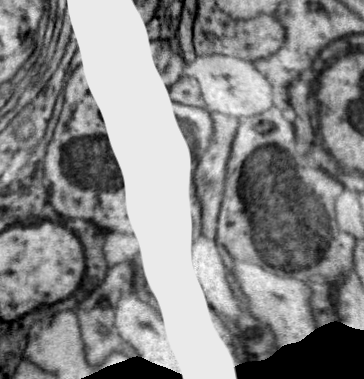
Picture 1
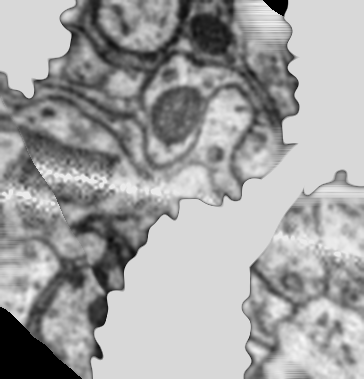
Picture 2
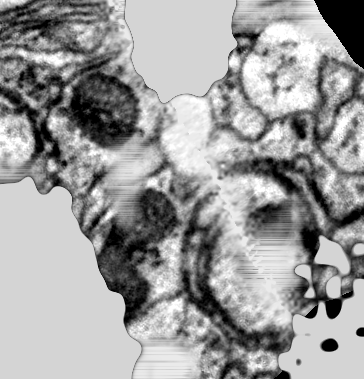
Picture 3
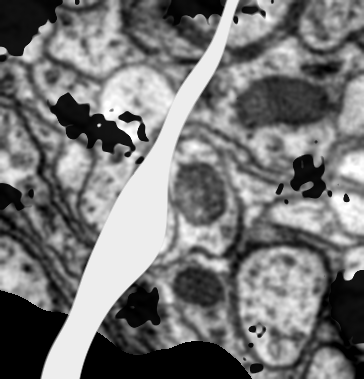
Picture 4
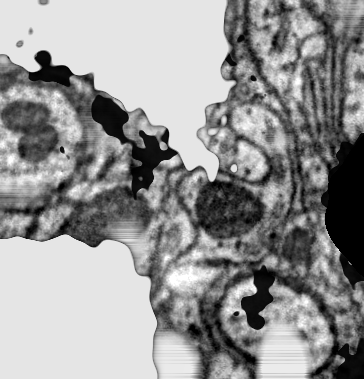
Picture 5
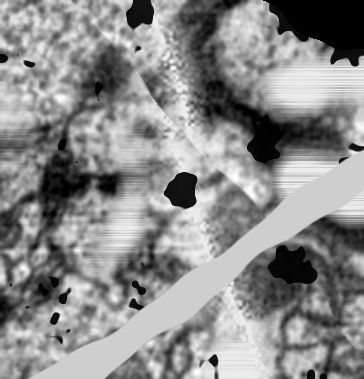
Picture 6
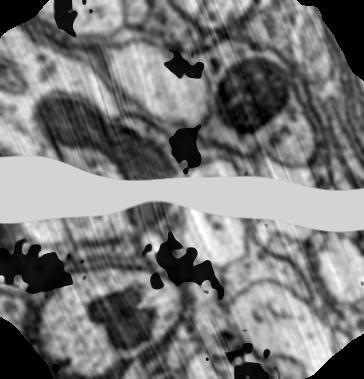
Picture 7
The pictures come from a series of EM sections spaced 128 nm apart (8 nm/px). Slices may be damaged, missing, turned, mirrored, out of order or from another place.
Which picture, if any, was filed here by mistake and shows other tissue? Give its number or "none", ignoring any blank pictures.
6

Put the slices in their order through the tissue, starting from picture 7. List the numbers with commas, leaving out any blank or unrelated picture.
7, 3, 1, 5, 2, 4

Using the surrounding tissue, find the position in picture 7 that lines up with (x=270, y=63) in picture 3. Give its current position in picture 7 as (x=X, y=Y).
(x=282, y=322)

